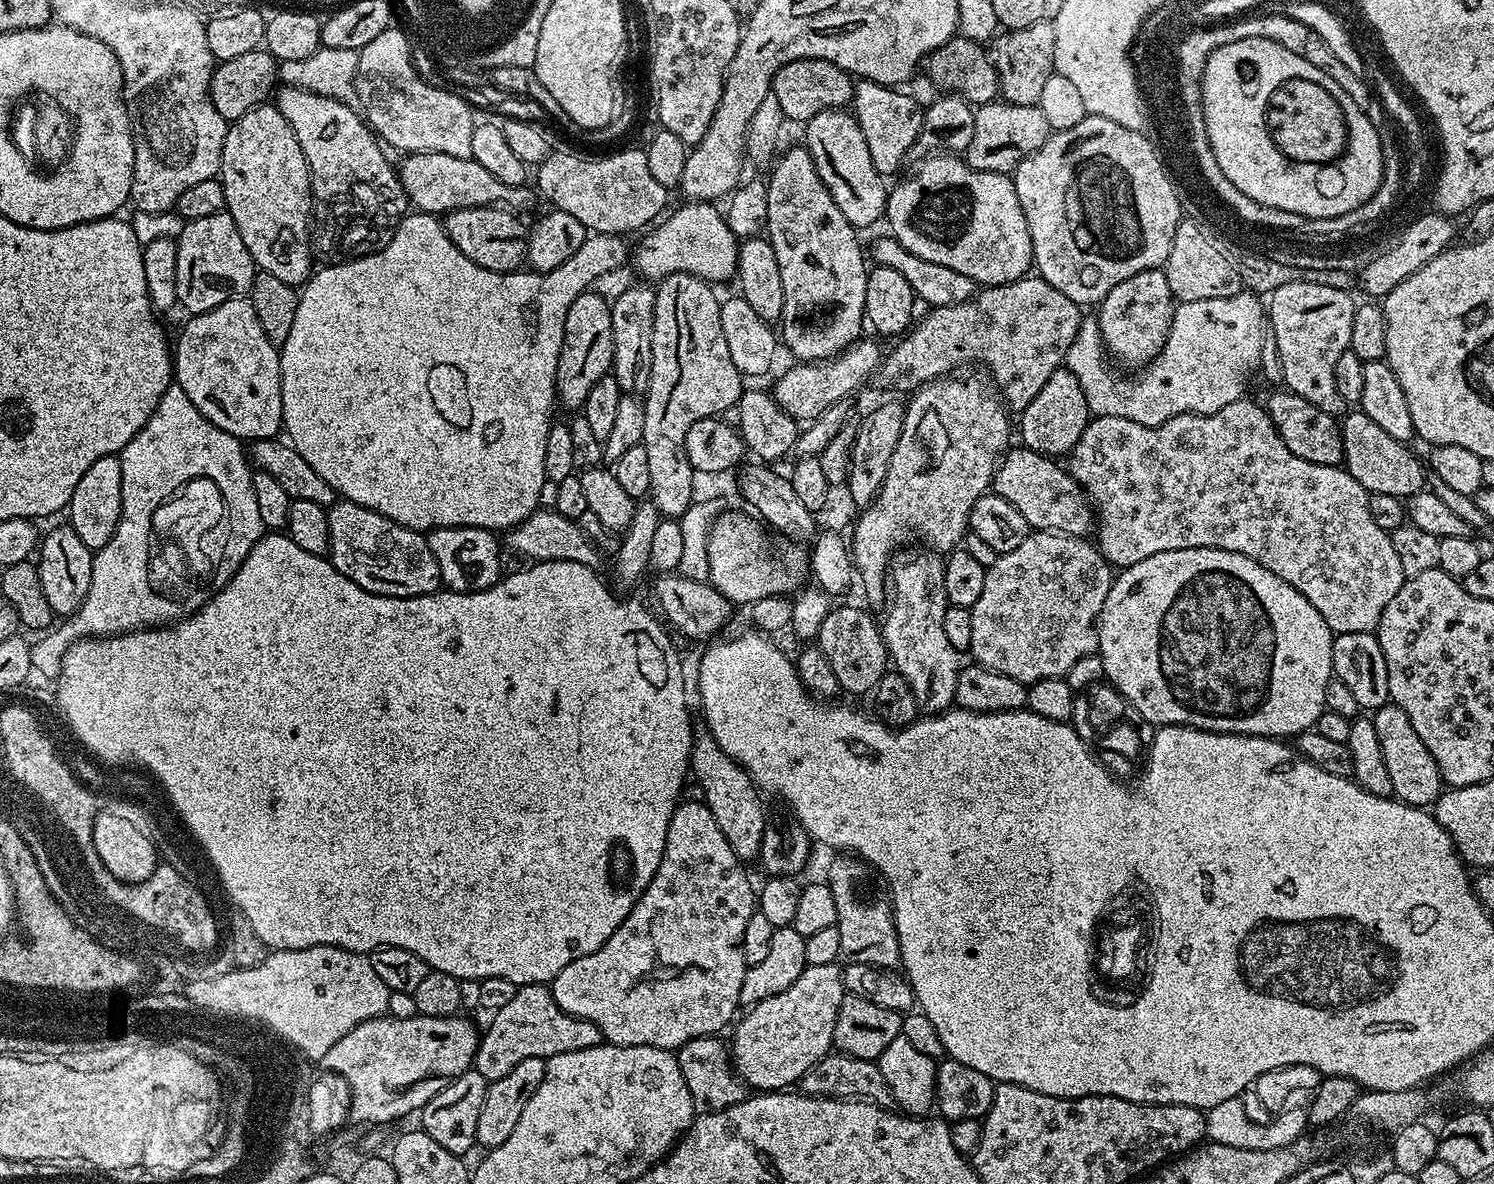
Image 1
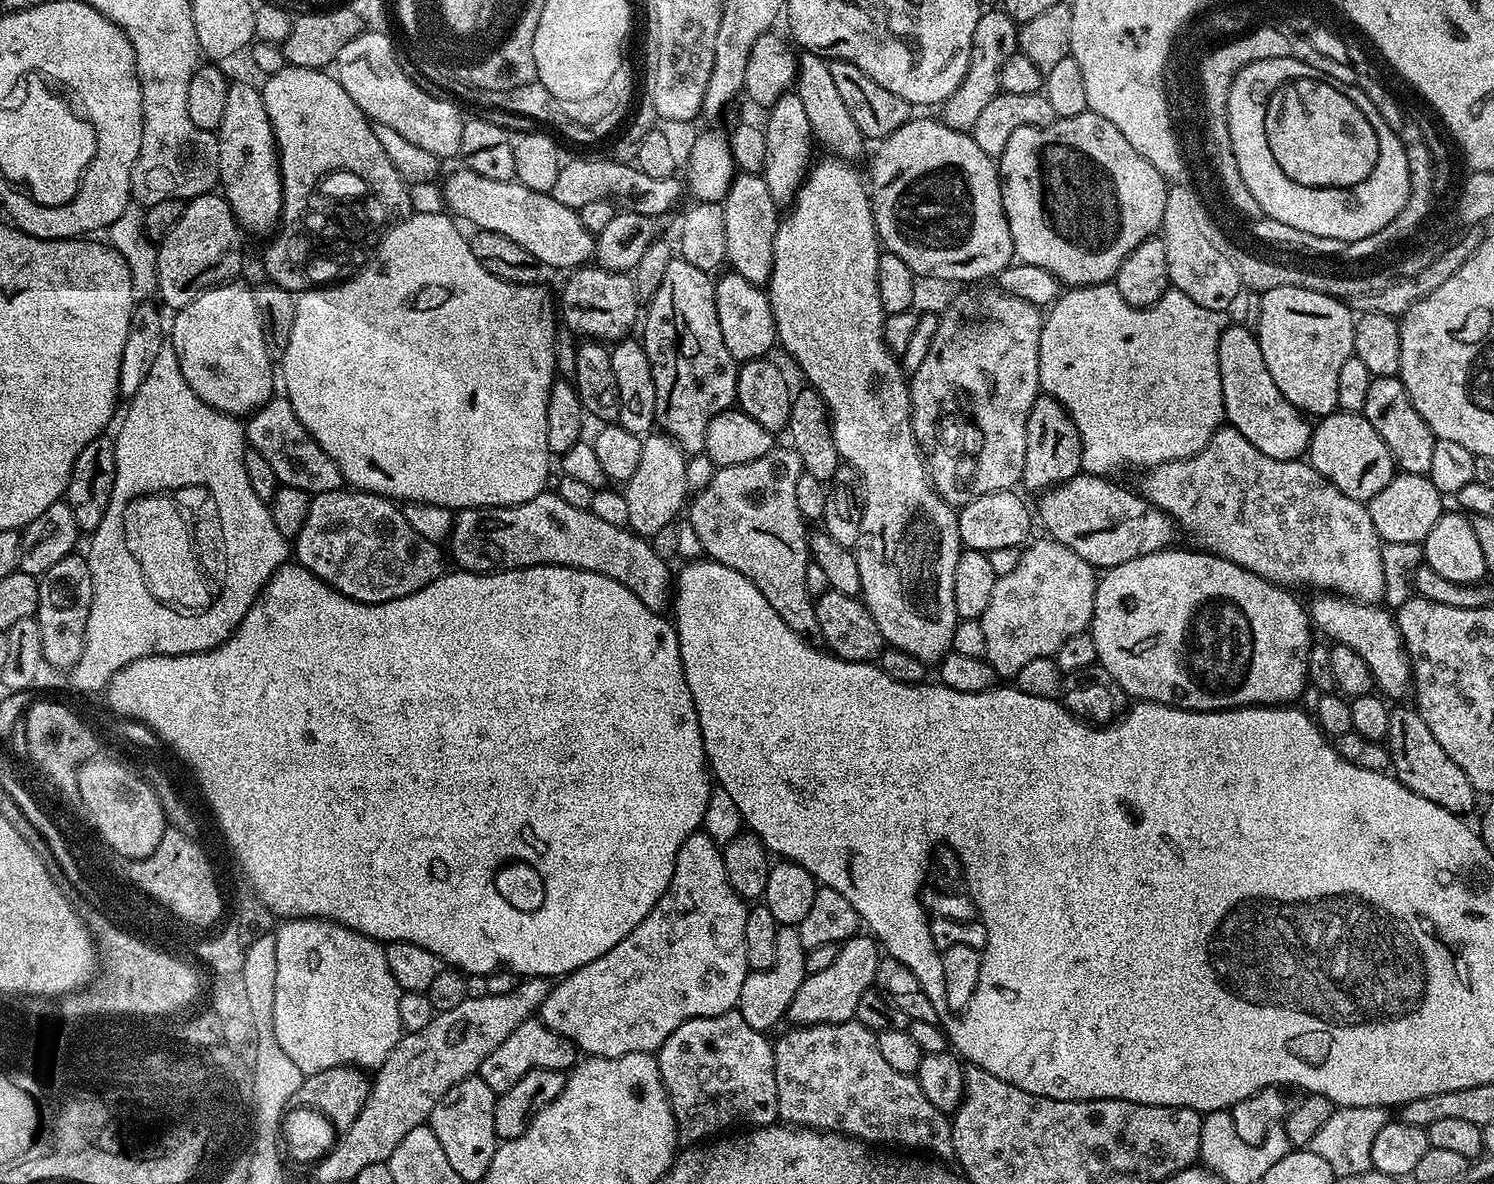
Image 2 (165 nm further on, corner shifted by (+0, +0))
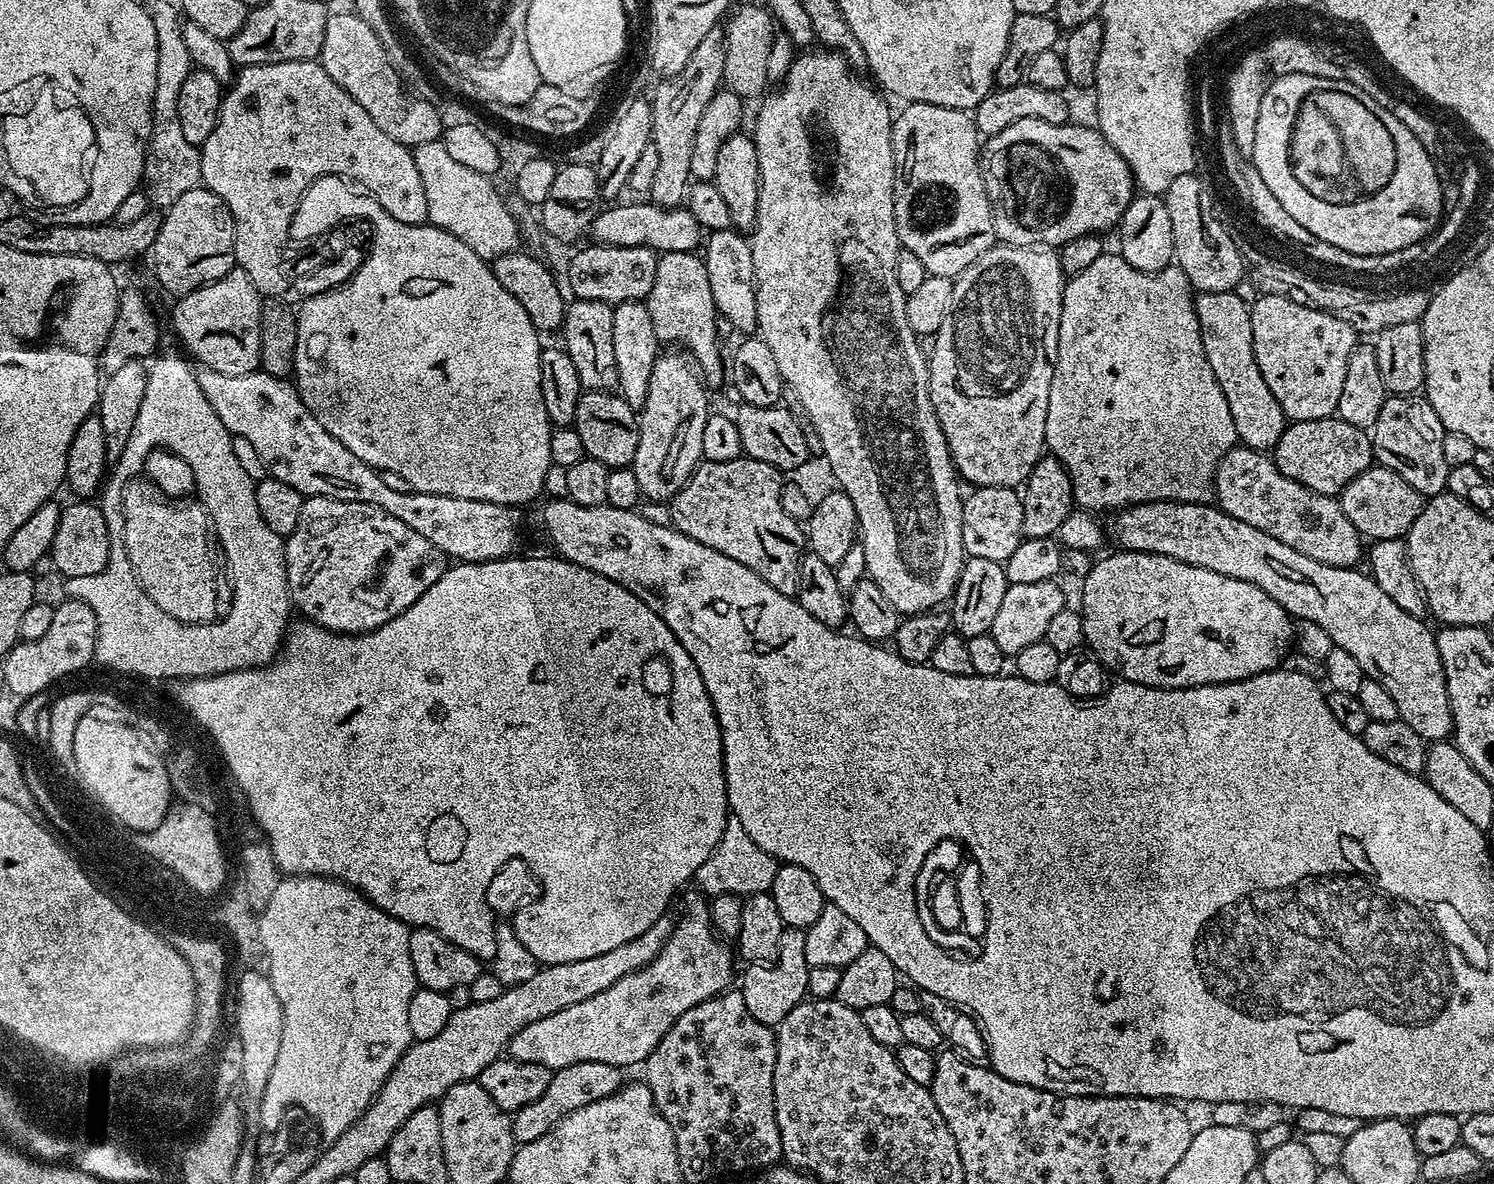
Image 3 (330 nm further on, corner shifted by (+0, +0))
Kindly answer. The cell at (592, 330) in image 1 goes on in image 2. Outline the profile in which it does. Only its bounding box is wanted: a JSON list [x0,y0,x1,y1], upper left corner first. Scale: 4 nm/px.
[558,266,642,342]

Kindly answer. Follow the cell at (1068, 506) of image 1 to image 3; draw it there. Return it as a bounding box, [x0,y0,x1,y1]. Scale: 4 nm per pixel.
[1112,500,1452,742]

